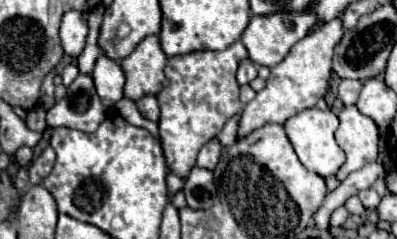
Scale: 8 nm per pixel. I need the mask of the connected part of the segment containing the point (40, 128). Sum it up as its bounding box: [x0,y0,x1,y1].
[26,106,48,132]

